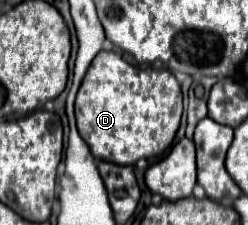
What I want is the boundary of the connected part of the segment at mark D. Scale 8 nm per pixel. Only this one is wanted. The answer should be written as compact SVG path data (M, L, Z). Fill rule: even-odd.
M102 50L90 64L82 86L76 96L76 124L90 152L104 162L114 162L122 166L132 166L140 158L152 158L166 152L180 126L182 116L182 92L178 80L167 69L156 70L152 66L134 68L118 52Z

